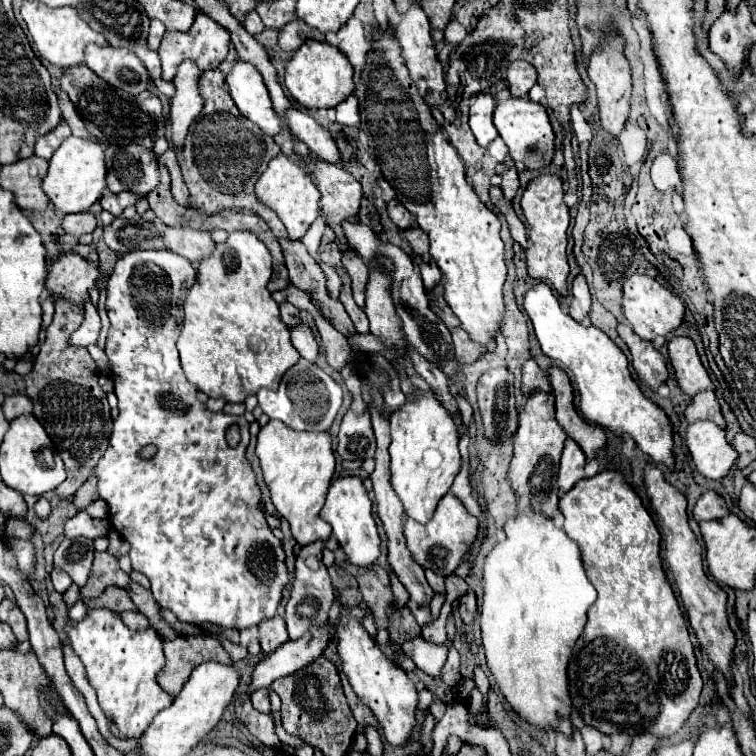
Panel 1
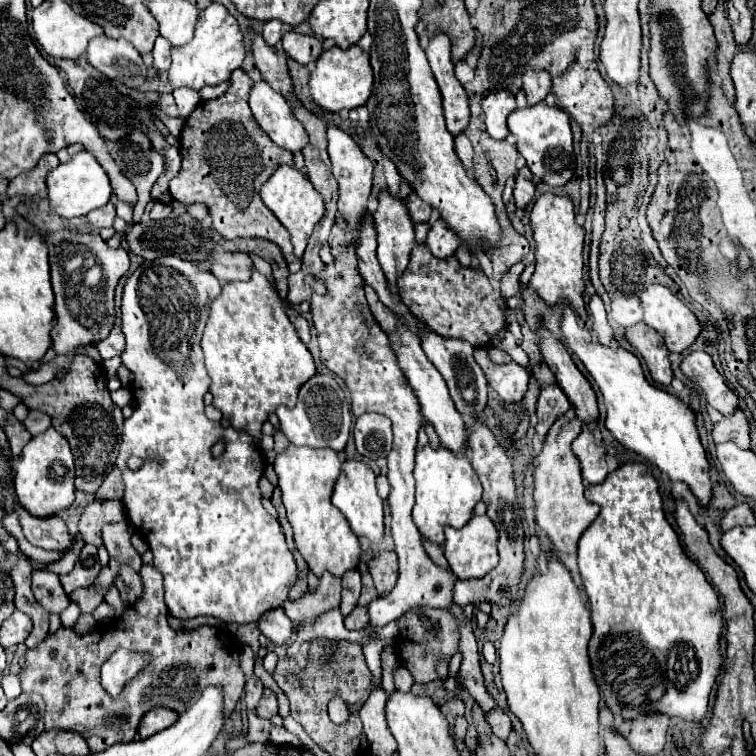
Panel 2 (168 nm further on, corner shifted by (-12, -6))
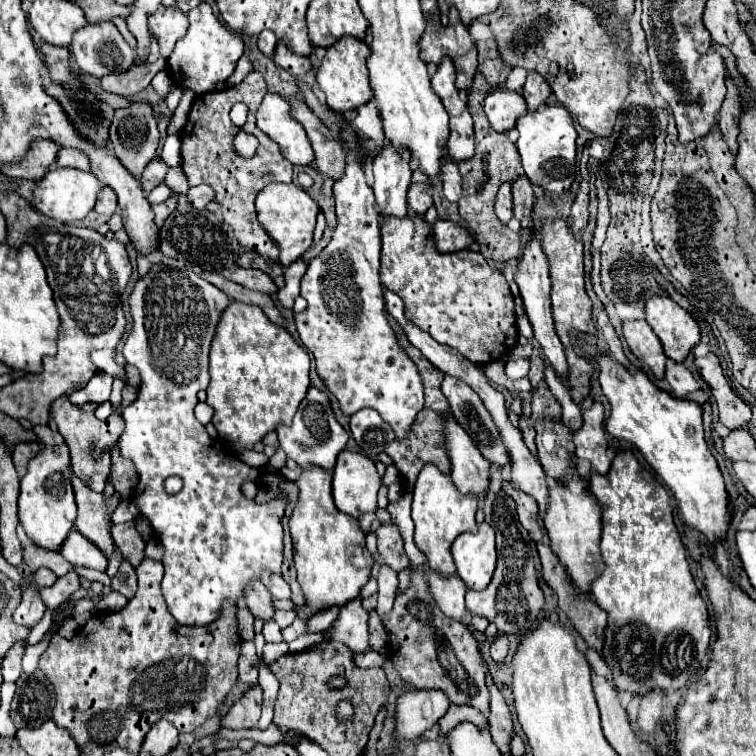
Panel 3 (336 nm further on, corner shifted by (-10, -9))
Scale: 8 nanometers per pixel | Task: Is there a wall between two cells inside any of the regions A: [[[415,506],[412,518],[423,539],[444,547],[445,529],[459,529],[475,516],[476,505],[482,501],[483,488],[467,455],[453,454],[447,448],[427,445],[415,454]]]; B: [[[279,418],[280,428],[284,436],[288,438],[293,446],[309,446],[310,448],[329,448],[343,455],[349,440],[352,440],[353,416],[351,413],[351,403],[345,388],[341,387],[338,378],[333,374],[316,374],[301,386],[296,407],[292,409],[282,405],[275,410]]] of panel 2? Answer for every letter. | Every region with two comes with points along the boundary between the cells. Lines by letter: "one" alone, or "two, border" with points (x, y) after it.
A: one
B: one

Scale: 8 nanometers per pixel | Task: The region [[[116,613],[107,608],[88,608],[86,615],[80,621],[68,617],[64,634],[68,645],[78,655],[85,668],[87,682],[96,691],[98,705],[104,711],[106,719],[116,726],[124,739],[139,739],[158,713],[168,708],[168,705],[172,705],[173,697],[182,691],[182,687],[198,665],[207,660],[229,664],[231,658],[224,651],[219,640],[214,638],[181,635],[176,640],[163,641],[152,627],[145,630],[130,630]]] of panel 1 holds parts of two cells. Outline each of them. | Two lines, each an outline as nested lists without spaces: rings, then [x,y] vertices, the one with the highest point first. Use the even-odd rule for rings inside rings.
[[[88,608],[86,615],[80,621],[68,617],[64,634],[68,645],[78,655],[85,668],[87,682],[96,691],[98,705],[104,711],[106,719],[116,726],[124,739],[139,739],[158,713],[168,708],[168,705],[172,705],[173,701],[173,697],[157,682],[157,676],[166,664],[163,639],[152,627],[145,630],[130,630],[116,613],[107,608]]]
[[[183,636],[163,641],[166,664],[157,676],[157,682],[170,696],[176,697],[196,667],[207,660],[231,663],[219,640]]]

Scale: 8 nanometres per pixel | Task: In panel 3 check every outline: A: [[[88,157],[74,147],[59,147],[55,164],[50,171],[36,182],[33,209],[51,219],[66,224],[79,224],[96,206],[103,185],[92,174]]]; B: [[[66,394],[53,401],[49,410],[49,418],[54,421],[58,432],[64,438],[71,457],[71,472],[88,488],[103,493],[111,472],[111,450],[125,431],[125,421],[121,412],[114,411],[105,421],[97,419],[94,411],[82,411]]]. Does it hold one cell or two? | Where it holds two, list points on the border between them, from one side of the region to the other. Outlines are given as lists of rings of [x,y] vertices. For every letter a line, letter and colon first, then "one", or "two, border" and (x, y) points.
A: two, border (54, 165), (71, 167), (88, 170)
B: one

